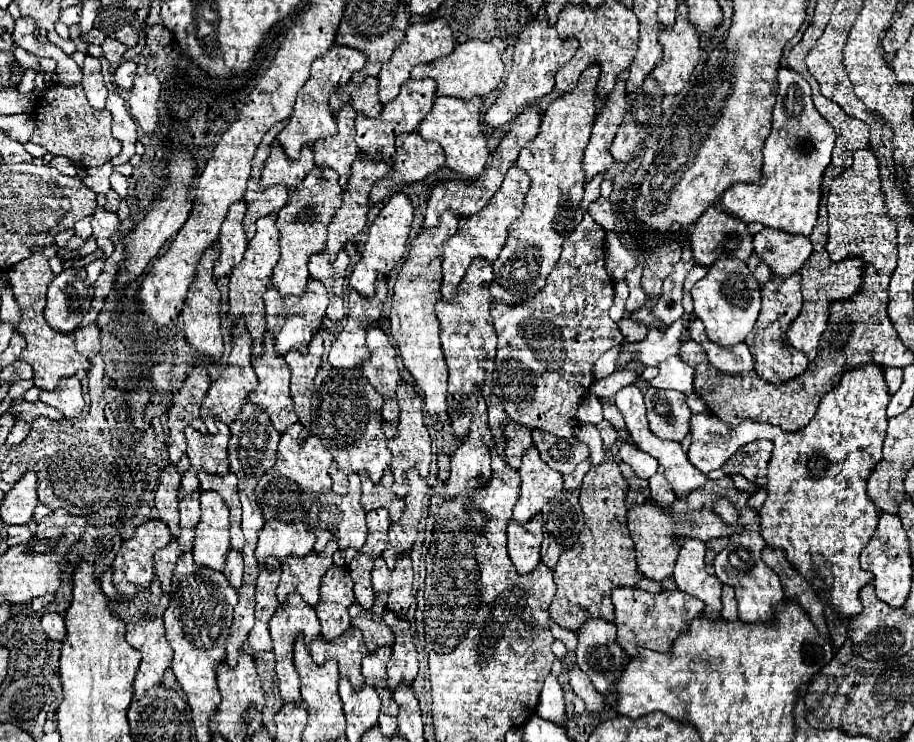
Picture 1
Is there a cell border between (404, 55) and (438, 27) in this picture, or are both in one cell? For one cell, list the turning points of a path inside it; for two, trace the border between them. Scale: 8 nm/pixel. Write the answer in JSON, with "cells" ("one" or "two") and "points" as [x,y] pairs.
{"cells":"one","points":[[409,54],[415,32],[430,27]]}

